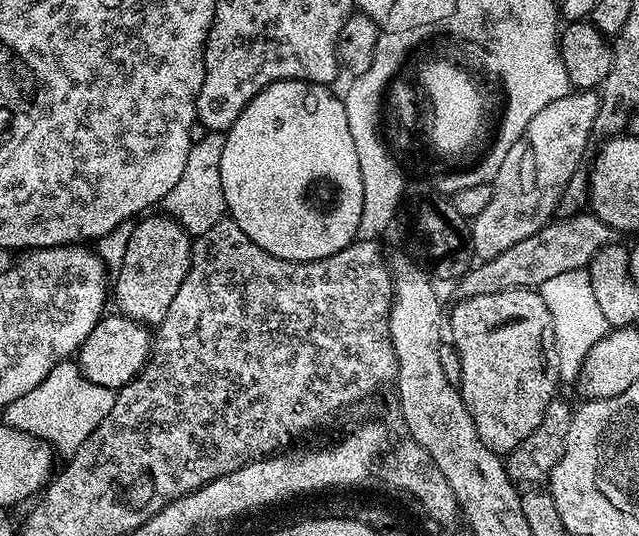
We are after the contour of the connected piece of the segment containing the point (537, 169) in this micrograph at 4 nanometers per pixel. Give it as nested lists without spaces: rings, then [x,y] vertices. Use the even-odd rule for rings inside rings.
[[[577,90],[575,93],[564,95],[558,101],[550,101],[546,109],[534,115],[530,125],[526,125],[523,137],[514,141],[514,145],[510,145],[496,179],[491,182],[490,205],[486,205],[486,209],[482,209],[482,213],[478,213],[478,217],[471,220],[470,238],[472,237],[472,247],[476,250],[477,260],[493,259],[498,257],[498,253],[506,253],[510,245],[526,241],[526,237],[541,231],[557,214],[564,190],[574,177],[574,173],[581,170],[580,162],[583,161],[584,150],[592,139],[594,121],[599,108],[600,97],[595,90]]]

